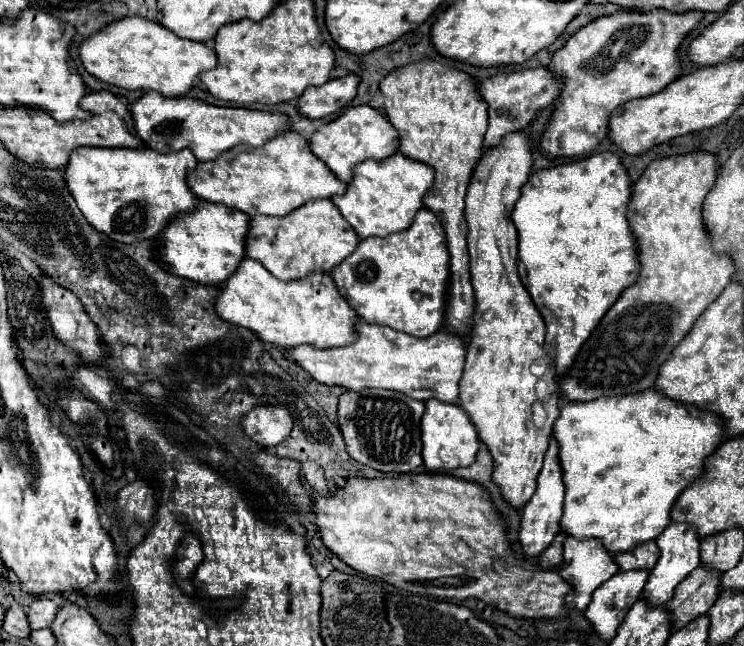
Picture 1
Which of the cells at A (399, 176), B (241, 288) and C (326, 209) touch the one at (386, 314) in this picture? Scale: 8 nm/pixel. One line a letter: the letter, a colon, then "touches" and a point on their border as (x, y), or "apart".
A: touches (394, 232)
B: touches (343, 297)
C: touches (344, 257)

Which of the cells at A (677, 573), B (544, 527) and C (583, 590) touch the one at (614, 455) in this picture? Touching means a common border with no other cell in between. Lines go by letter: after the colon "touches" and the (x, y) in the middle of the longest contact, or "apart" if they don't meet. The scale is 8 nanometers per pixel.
A: touches (663, 530)
B: touches (562, 481)
C: touches (593, 538)

